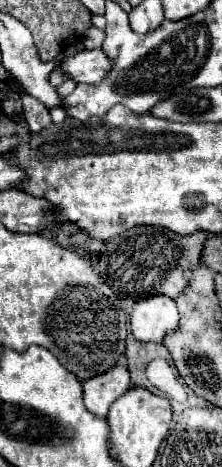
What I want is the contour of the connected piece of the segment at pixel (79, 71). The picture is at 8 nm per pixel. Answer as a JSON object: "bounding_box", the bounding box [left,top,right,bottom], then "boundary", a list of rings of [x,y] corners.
{"bounding_box":[61,49,113,85],"boundary":[[[85,49],[73,57],[69,57],[61,69],[71,75],[73,81],[77,83],[91,83],[97,85],[97,81],[103,81],[111,69],[113,69],[113,59],[105,55],[103,49]]]}

